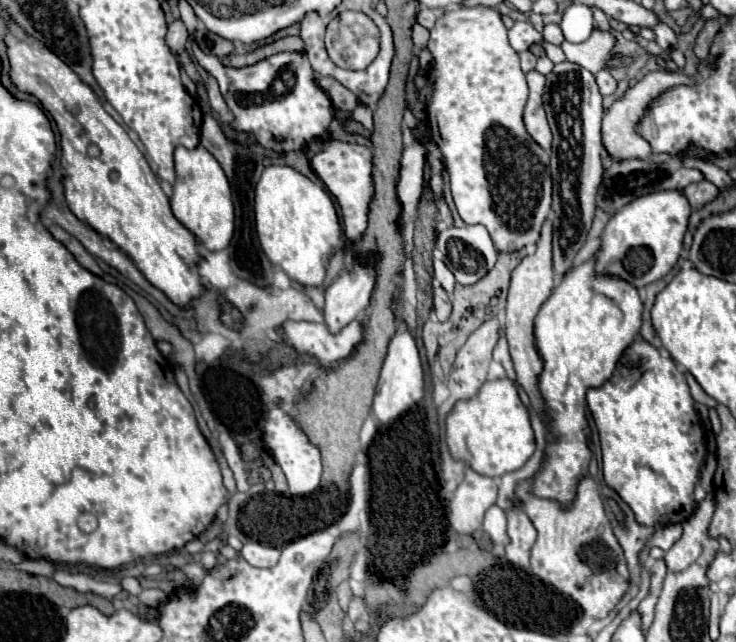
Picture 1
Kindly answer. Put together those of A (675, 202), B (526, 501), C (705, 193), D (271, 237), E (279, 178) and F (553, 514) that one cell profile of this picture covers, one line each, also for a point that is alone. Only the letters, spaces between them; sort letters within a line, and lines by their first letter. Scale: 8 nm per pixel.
A
B F
C
D E

